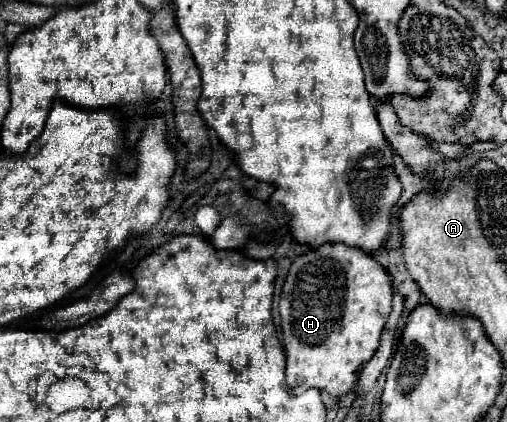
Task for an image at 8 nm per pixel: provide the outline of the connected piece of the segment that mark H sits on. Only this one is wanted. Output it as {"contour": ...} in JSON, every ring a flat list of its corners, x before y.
{"contour":[[325,244,295,258,279,300,291,392,321,388,331,398,355,392,363,364,379,348,379,336,391,312,391,294,389,272,359,248]]}

